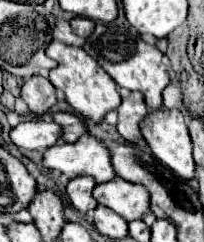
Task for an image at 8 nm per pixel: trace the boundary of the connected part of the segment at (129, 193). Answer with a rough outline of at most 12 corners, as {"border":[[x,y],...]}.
{"border":[[114,178],[96,184],[98,204],[124,220],[150,214],[144,186]]}

